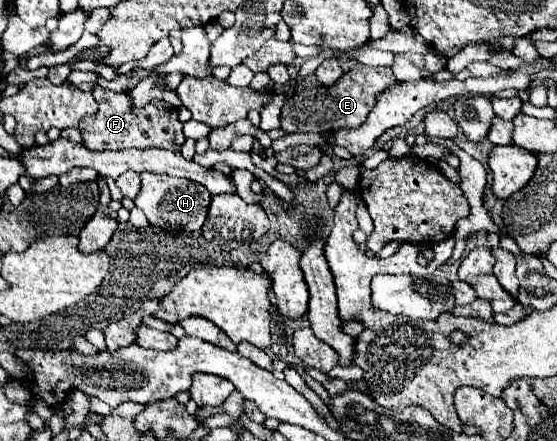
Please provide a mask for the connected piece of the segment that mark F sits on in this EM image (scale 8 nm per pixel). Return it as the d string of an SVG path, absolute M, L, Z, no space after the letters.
M96 87L92 95L98 103L98 111L90 117L84 117L84 121L78 125L86 149L106 151L109 148L116 150L117 148L160 147L160 149L180 151L186 137L182 135L182 123L178 121L176 107L166 105L166 101L152 101L146 103L142 109L134 111L132 101L126 93L116 93Z

